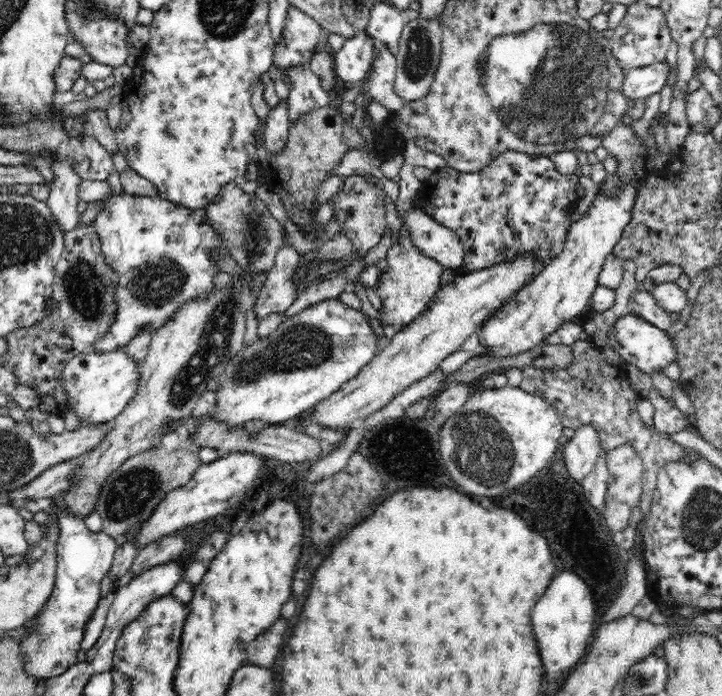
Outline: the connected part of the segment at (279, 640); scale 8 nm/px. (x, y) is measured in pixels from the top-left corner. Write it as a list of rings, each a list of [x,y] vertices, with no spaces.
[[[280,618],[270,628],[263,630],[246,648],[246,661],[262,667],[270,667],[280,654],[280,646],[284,644],[288,632],[288,620]]]

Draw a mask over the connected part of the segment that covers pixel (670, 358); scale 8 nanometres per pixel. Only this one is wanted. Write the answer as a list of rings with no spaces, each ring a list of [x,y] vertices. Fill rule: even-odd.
[[[628,314],[616,322],[608,336],[609,349],[616,351],[618,359],[626,365],[634,365],[640,372],[656,374],[677,361],[675,343],[666,331],[652,326],[639,316]]]

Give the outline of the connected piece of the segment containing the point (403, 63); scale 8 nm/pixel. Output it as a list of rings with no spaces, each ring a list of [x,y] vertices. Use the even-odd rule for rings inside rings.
[[[418,17],[407,21],[395,57],[397,74],[394,91],[400,95],[400,98],[406,101],[420,100],[430,92],[440,62],[441,42],[442,25],[438,17],[435,19]]]

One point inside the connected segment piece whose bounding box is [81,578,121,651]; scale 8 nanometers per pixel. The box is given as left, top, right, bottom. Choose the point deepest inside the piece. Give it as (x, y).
(93, 627)

